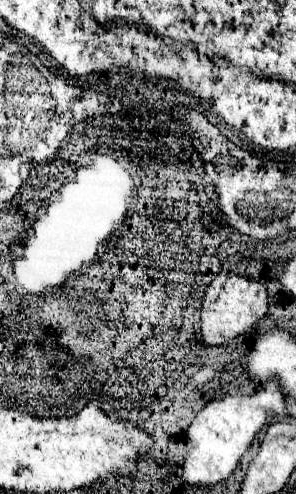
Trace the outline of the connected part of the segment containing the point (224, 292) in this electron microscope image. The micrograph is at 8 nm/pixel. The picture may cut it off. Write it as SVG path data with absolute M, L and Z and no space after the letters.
M219 272L215 280L209 284L201 310L201 336L205 344L209 340L217 340L213 344L221 346L231 342L235 336L251 330L255 322L259 322L267 314L267 288L261 280L251 280L239 276L235 272Z

